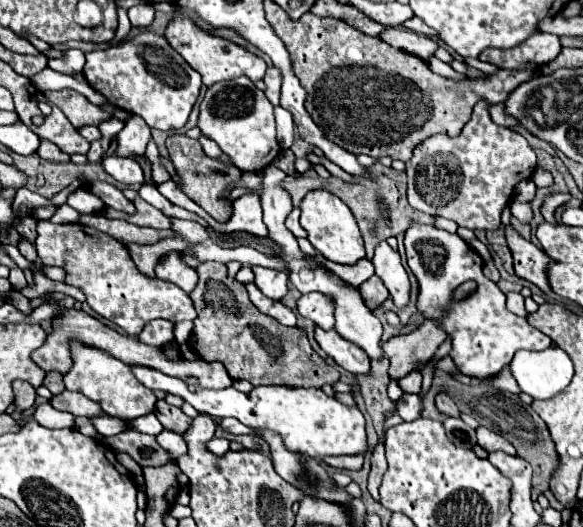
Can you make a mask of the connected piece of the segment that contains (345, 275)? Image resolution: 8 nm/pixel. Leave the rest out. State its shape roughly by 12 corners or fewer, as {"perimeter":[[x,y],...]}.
{"perimeter":[[321,254],[316,259],[334,271],[342,281],[360,287],[374,275],[366,257],[354,265],[338,265]]}

